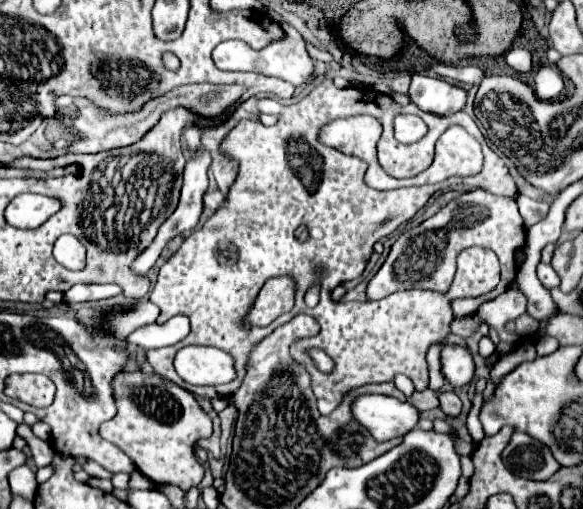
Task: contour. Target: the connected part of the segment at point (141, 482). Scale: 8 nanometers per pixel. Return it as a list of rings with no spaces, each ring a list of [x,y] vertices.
[[[135,470],[129,476],[129,488],[151,488],[151,486],[153,486],[153,482],[147,476],[143,476],[139,470]]]

